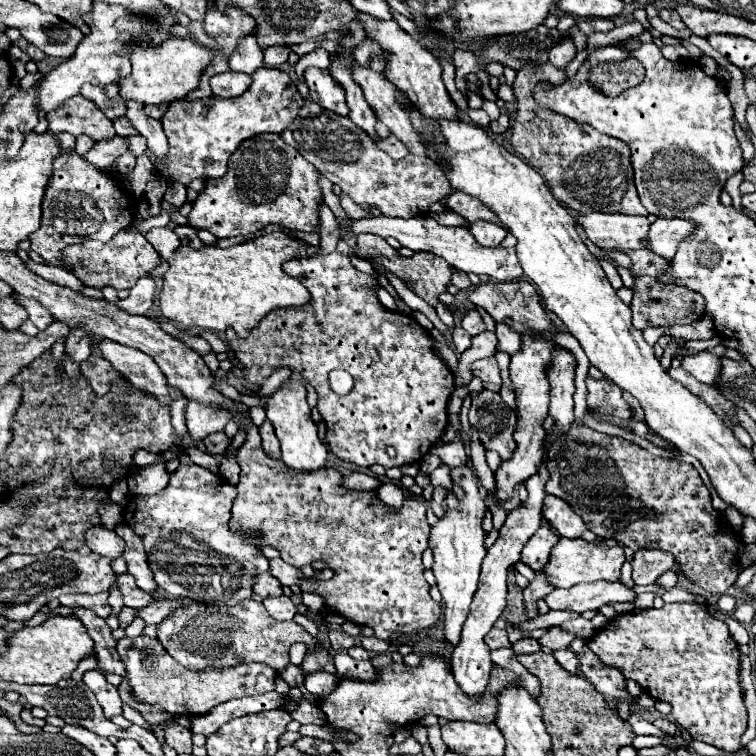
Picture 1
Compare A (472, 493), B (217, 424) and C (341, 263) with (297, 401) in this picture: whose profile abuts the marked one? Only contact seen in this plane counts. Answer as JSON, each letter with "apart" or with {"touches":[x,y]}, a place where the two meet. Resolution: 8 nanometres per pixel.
{"A":"apart","B":"apart","C":{"touches":[326,446]}}

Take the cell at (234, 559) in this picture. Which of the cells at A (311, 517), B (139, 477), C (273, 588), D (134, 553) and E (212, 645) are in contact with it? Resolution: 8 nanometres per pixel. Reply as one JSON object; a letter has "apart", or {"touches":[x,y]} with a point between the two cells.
{"A":{"touches":[238,529]},"B":{"touches":[153,494]},"C":{"touches":[255,579]},"D":{"touches":[146,554]},"E":{"touches":[217,605]}}

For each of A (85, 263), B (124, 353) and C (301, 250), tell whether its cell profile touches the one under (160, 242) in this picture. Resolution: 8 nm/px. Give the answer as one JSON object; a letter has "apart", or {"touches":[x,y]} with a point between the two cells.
{"A":{"touches":[152,246]},"B":"apart","C":{"touches":[173,252]}}

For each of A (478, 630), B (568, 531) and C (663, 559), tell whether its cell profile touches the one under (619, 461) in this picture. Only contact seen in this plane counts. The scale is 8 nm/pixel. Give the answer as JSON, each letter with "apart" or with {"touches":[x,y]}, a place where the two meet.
{"A":{"touches":[545,480]},"B":{"touches":[569,507]},"C":{"touches":[660,550]}}

